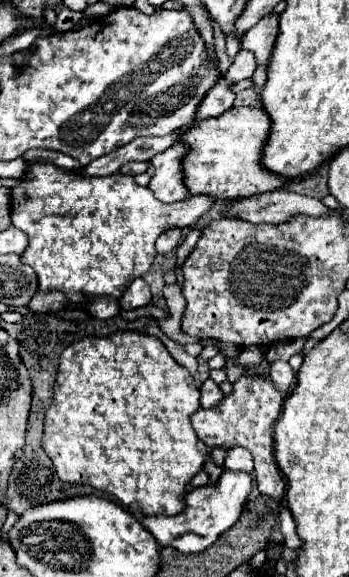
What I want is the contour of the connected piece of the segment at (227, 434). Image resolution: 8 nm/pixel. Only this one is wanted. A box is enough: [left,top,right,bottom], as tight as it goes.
[192,376,286,502]

